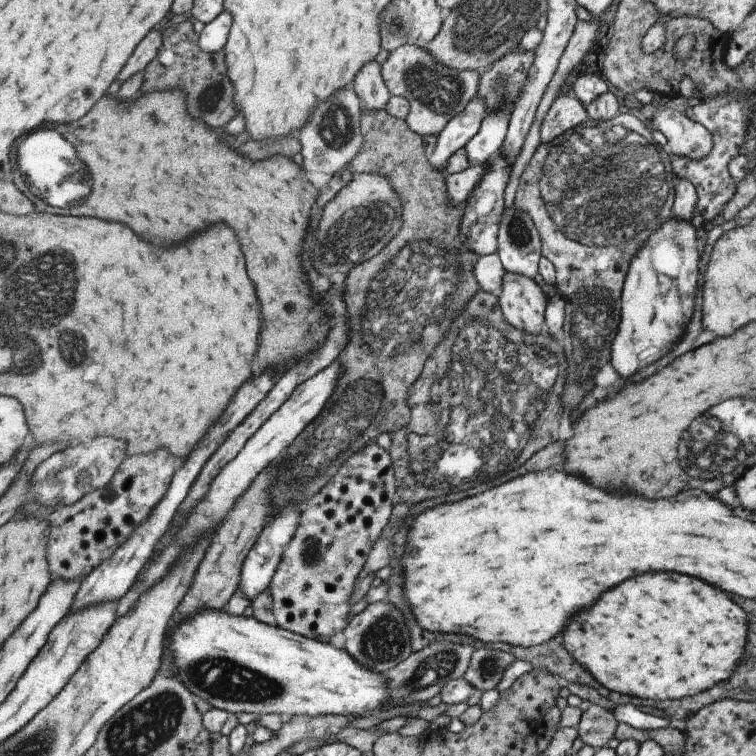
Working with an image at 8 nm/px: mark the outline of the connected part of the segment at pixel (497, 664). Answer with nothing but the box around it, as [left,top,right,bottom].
[465,646,517,690]

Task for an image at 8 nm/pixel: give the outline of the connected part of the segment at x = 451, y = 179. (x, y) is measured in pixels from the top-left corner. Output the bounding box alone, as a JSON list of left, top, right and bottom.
[447,162,491,206]

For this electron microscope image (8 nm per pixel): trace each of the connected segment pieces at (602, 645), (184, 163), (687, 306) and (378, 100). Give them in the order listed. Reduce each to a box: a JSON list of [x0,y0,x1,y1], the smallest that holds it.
[[563,572,745,702],[11,88,333,376],[609,218,699,378],[353,60,393,114]]

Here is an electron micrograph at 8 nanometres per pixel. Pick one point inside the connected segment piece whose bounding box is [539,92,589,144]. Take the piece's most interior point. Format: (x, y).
(566, 113)

